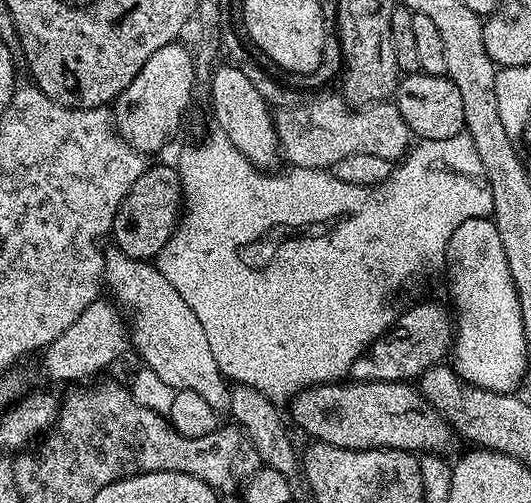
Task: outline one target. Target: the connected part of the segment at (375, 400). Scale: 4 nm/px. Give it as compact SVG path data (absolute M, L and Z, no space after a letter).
M335 381L318 383L304 389L292 400L294 419L302 431L307 431L311 440L328 445L336 445L353 451L363 451L369 447L395 447L398 451L411 453L446 453L454 443L456 432L442 418L442 414L422 396L421 390L413 382L399 381Z

